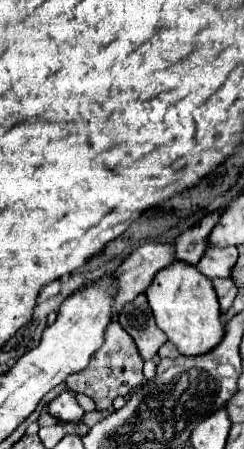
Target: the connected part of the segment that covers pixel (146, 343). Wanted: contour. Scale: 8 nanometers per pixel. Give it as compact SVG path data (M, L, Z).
M144 294L136 296L122 308L118 322L136 342L142 360L152 360L158 354L160 346L166 342L166 334L156 326Z

